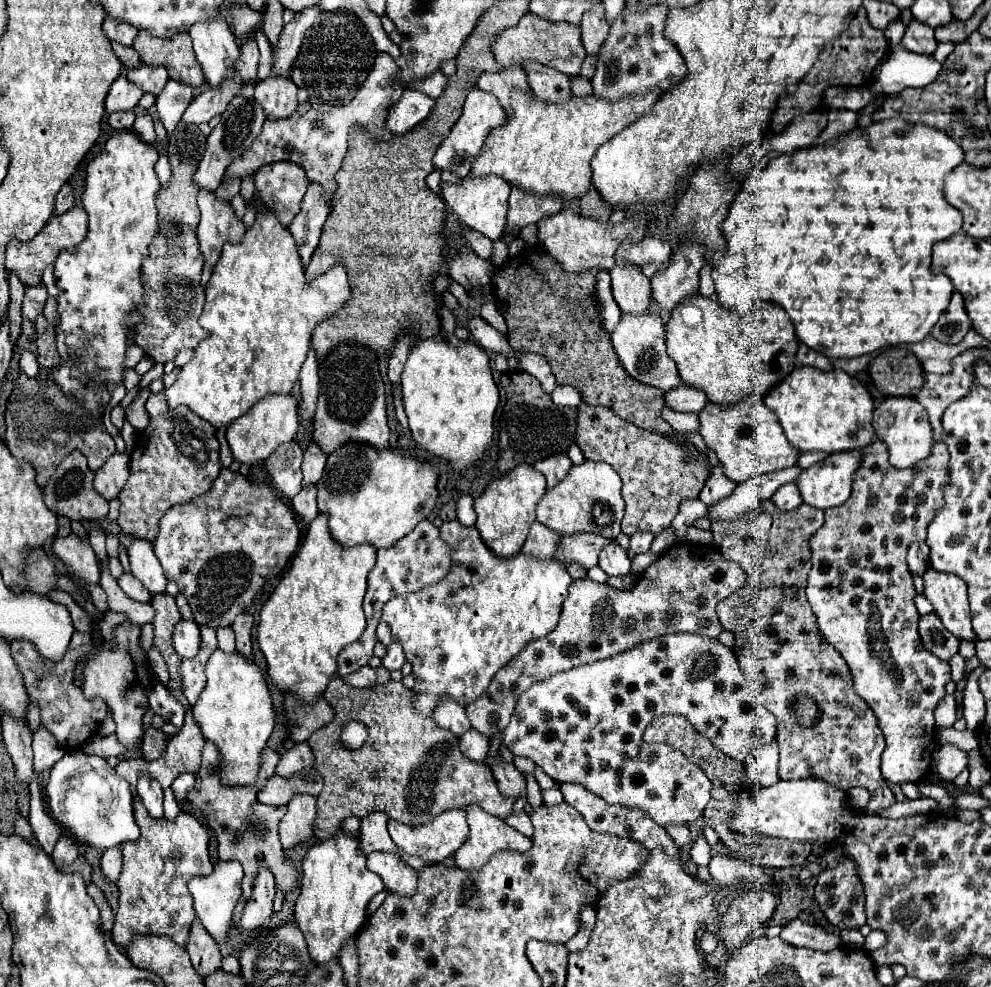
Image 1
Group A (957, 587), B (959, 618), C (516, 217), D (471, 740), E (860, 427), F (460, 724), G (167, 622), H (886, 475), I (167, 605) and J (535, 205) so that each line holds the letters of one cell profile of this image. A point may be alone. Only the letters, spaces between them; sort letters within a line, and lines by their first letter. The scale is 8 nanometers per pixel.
A B
C J
D
E
F
G I
H

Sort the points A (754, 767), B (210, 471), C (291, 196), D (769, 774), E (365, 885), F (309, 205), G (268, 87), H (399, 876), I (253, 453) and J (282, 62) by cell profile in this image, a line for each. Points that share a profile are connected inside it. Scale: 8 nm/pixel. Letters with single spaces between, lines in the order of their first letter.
A D
B
C
E
F
G
H
I
J

